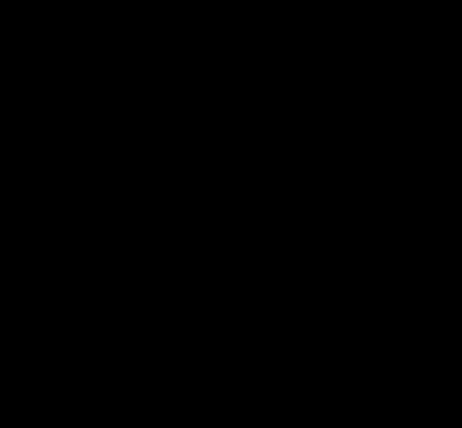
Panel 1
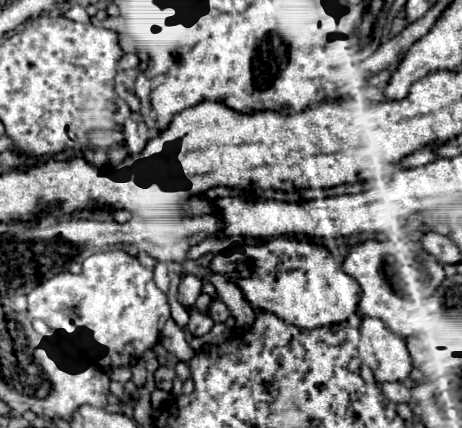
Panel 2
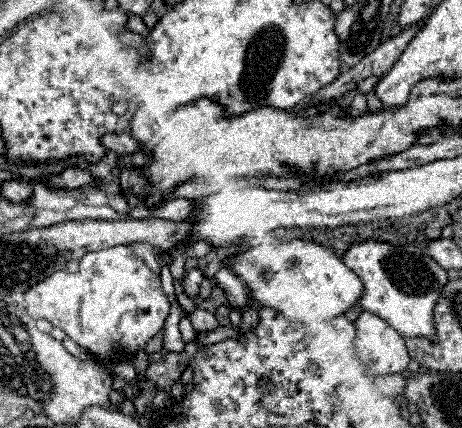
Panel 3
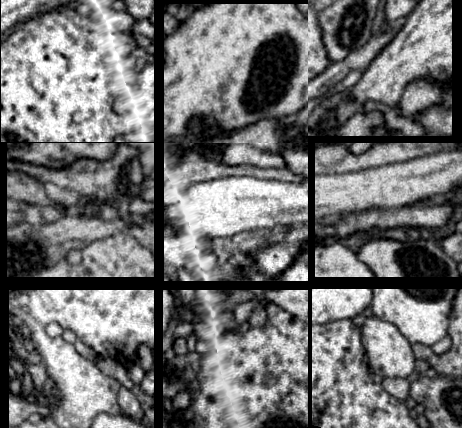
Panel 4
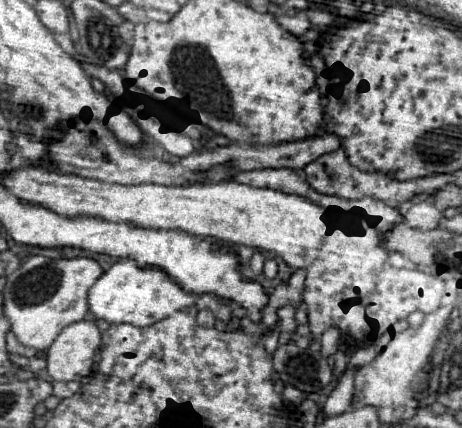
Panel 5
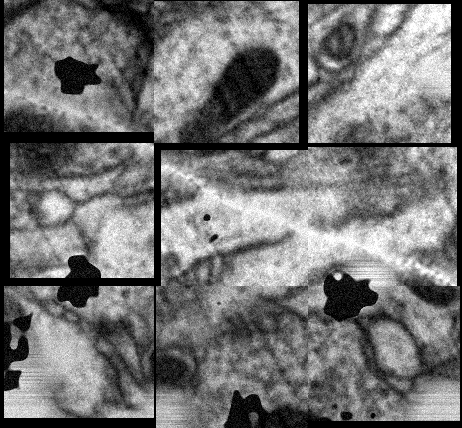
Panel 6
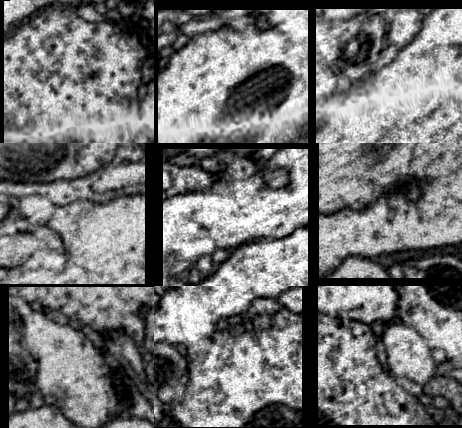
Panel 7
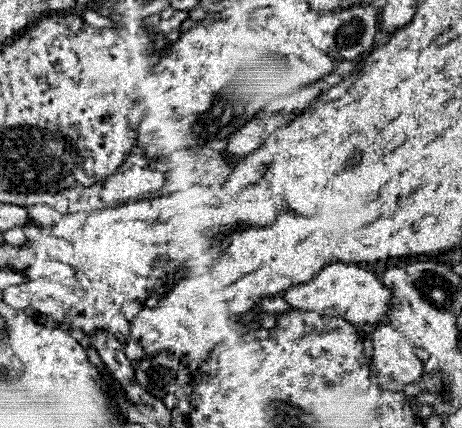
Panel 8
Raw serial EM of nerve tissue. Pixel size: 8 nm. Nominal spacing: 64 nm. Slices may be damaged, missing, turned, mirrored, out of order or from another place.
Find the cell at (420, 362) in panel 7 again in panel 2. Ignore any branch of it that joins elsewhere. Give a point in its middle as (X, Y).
(388, 356)

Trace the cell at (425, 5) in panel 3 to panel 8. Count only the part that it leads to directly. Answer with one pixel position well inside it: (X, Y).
(402, 9)

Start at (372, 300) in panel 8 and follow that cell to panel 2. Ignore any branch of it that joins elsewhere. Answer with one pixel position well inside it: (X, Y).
(300, 281)

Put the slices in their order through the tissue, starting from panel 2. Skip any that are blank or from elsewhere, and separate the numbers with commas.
2, 3, 4, 5, 6, 7, 8

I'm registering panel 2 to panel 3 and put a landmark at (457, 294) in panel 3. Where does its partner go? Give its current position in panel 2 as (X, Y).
(458, 293)

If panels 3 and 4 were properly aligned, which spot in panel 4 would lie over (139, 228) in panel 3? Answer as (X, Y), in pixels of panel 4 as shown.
(144, 219)

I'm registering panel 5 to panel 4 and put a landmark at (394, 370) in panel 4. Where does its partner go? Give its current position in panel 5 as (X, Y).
(69, 371)

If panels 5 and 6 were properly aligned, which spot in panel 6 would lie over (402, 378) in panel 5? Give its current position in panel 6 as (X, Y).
(68, 369)

